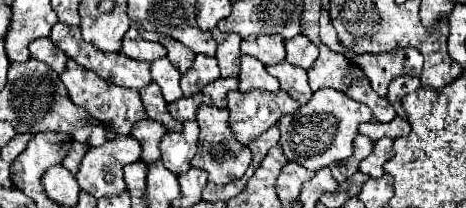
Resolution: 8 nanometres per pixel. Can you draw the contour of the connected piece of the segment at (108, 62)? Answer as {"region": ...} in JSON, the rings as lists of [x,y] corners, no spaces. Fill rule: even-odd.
{"region":[[[54,24],[54,30],[50,32],[50,40],[60,48],[64,50],[68,58],[72,58],[76,64],[96,72],[98,76],[102,76],[104,80],[112,82],[112,84],[118,84],[118,86],[124,86],[124,88],[134,88],[134,90],[142,90],[146,88],[150,82],[152,82],[152,76],[150,76],[150,62],[138,62],[138,60],[132,60],[128,56],[124,56],[122,52],[102,52],[98,50],[96,46],[88,44],[82,40],[80,28],[74,25]]]}

